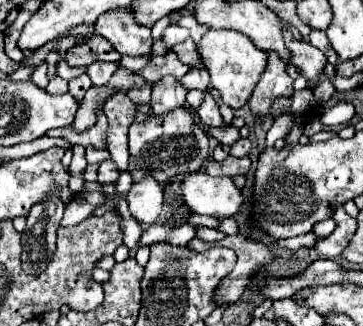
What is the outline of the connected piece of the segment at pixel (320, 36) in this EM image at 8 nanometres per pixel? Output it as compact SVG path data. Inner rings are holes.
M313 30L311 32L311 36L309 36L309 44L311 46L315 46L315 48L319 48L325 56L327 56L327 60L329 60L329 64L337 64L339 62L339 58L337 58L337 54L335 54L335 50L329 46L329 40L327 40L327 36L325 36L325 32L319 32L319 30Z

